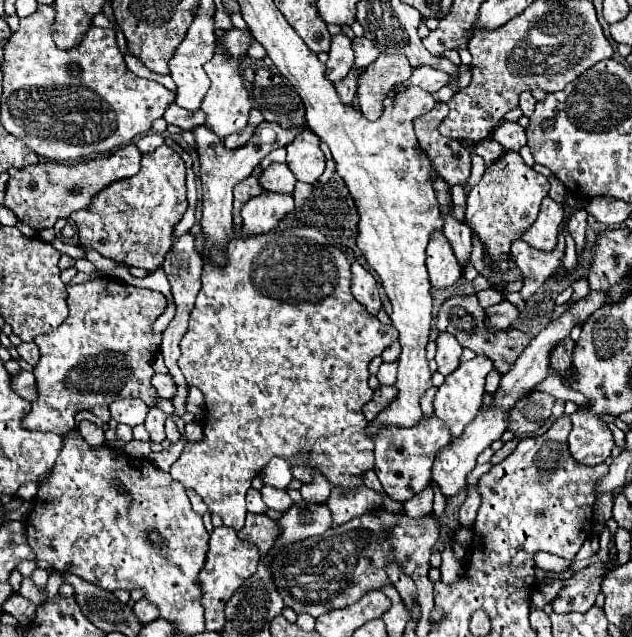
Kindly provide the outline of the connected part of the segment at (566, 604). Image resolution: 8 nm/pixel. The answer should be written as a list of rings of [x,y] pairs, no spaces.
[[[592,562],[590,566],[586,566],[584,570],[578,570],[572,574],[572,578],[568,578],[562,586],[562,590],[558,592],[556,600],[552,602],[552,608],[556,614],[570,614],[570,612],[588,612],[594,602],[596,596],[600,592],[600,584],[604,580],[604,576],[608,574],[608,564],[606,562]]]

